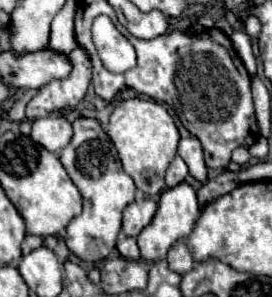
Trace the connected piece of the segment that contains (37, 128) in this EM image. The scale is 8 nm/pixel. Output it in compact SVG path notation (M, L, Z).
M60 115L36 119L32 121L30 137L50 153L60 153L72 139L72 125Z

